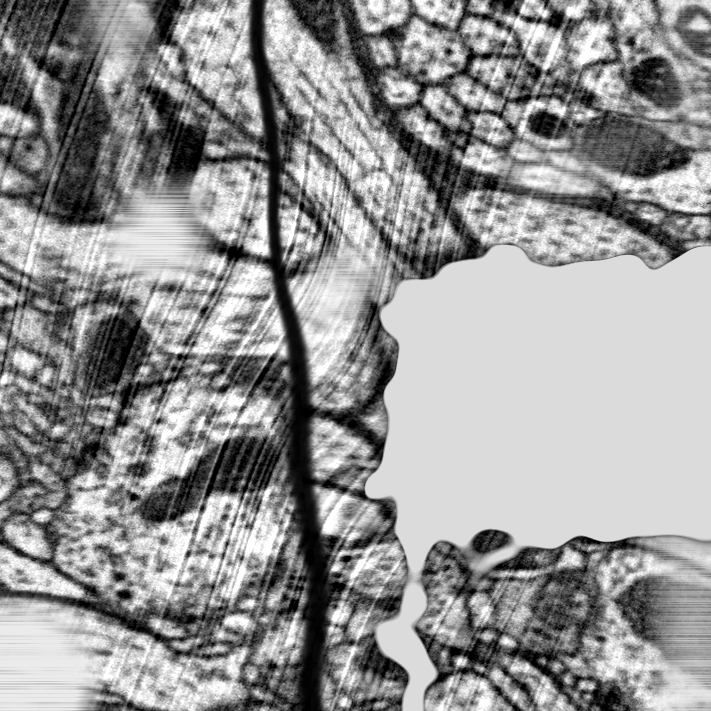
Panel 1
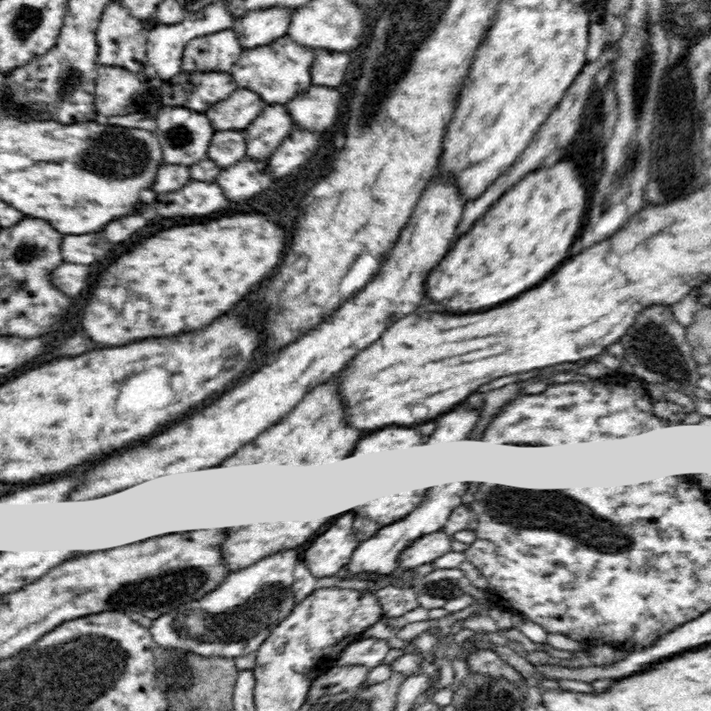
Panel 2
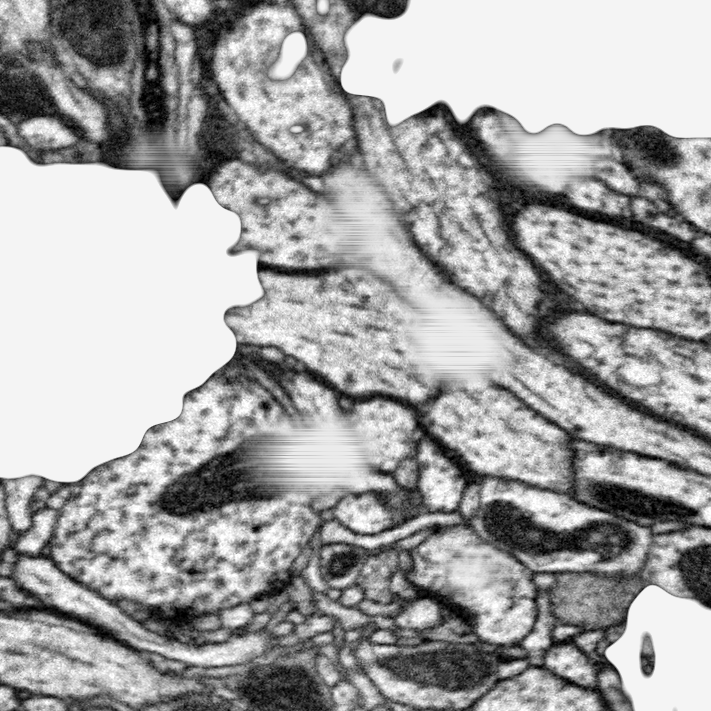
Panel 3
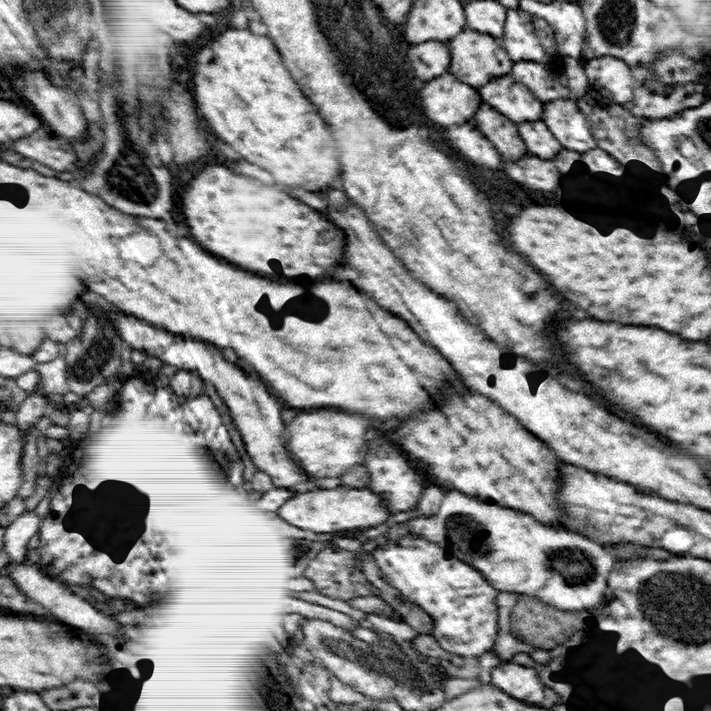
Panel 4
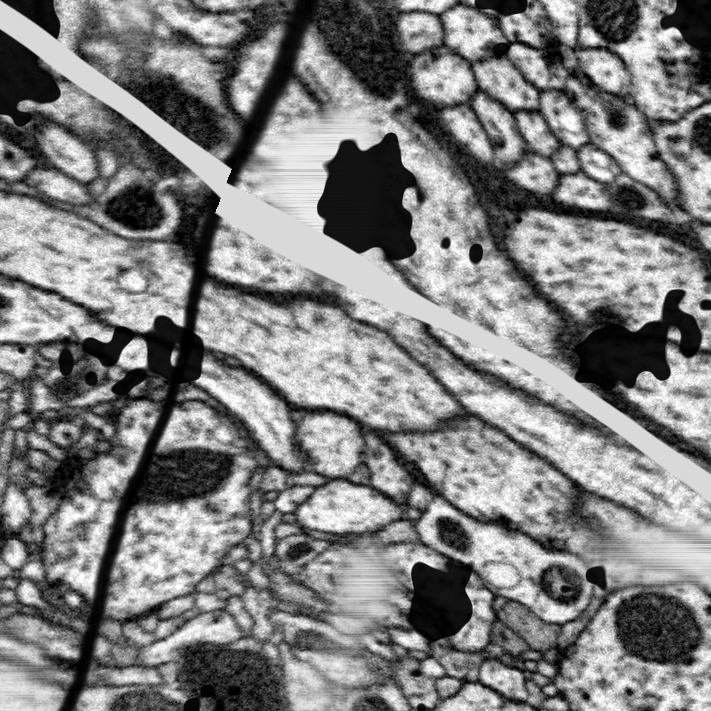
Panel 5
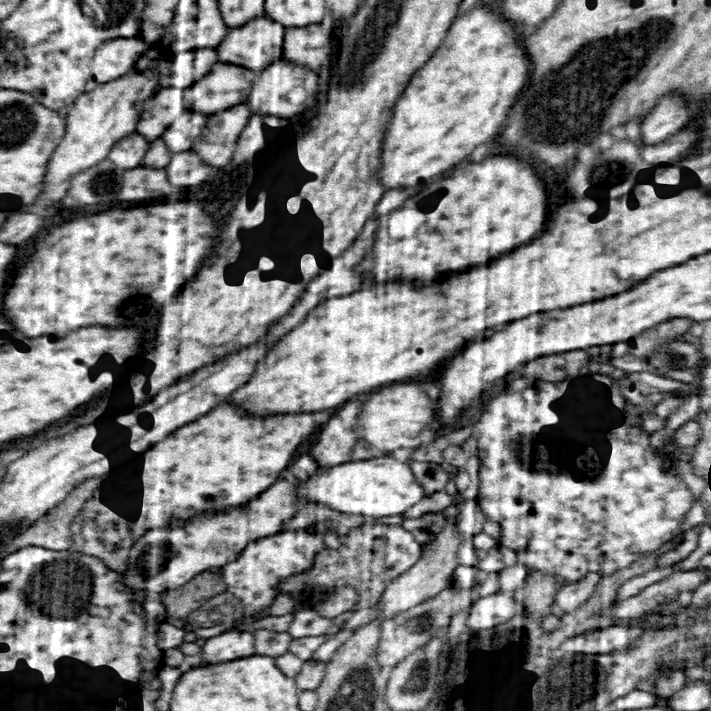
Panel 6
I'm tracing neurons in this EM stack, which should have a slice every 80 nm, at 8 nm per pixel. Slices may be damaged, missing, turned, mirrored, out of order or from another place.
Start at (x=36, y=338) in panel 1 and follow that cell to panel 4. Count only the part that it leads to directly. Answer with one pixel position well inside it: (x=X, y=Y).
(x=60, y=328)

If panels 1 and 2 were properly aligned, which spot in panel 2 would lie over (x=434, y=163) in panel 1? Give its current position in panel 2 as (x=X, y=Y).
(x=297, y=185)

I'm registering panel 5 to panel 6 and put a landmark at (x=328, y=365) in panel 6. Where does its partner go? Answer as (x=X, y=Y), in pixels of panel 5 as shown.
(x=386, y=392)

